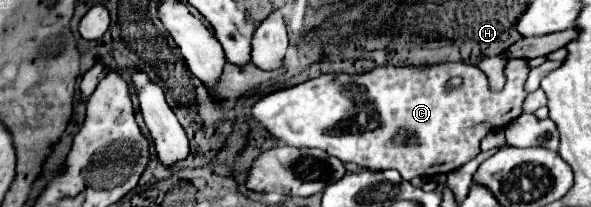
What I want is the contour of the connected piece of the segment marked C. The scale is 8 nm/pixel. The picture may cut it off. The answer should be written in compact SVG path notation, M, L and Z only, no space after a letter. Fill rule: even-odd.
M510 60L504 69L504 75L504 90L492 92L488 76L480 68L462 62L440 62L428 66L388 64L358 74L322 74L308 82L274 90L262 96L252 104L250 114L270 136L274 136L282 144L320 148L344 162L354 162L372 170L394 168L404 180L412 180L414 176L448 174L470 162L480 154L480 140L490 130L510 124L520 114L522 102L526 98L524 80L528 76L528 60ZM456 76L462 78L462 84L456 88L448 88L448 82Z

